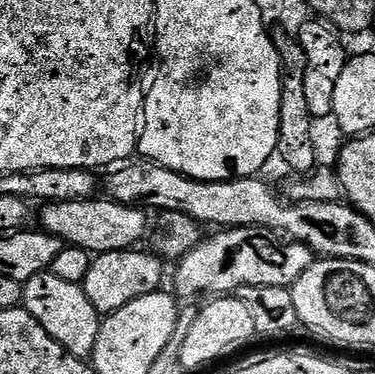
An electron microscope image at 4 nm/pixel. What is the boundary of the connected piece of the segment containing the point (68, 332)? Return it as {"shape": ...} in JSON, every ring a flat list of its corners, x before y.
{"shape":[[50,271,33,275,23,286,22,308,27,310,61,347,65,347,74,357,90,358,95,351,101,315,89,303,89,295,85,295,82,285,65,283,65,279,57,279]]}

